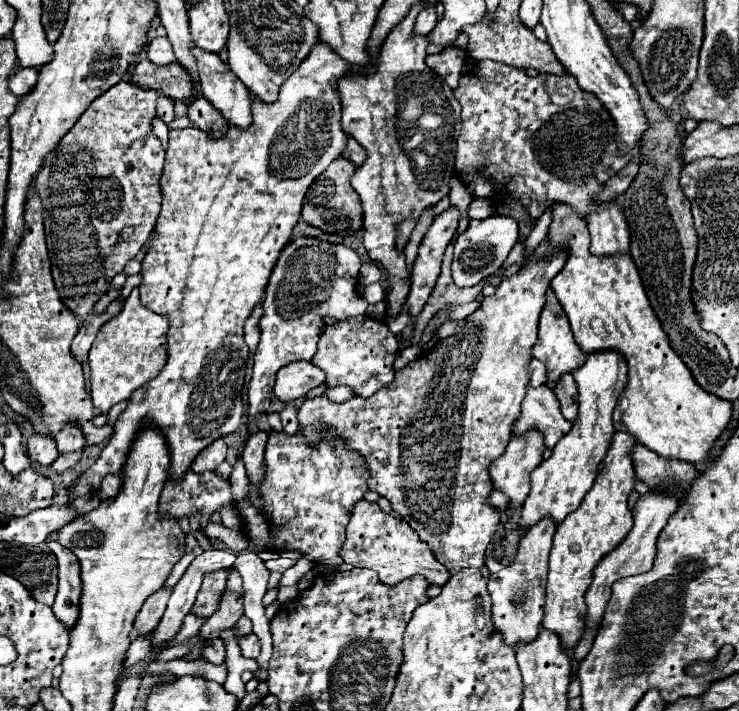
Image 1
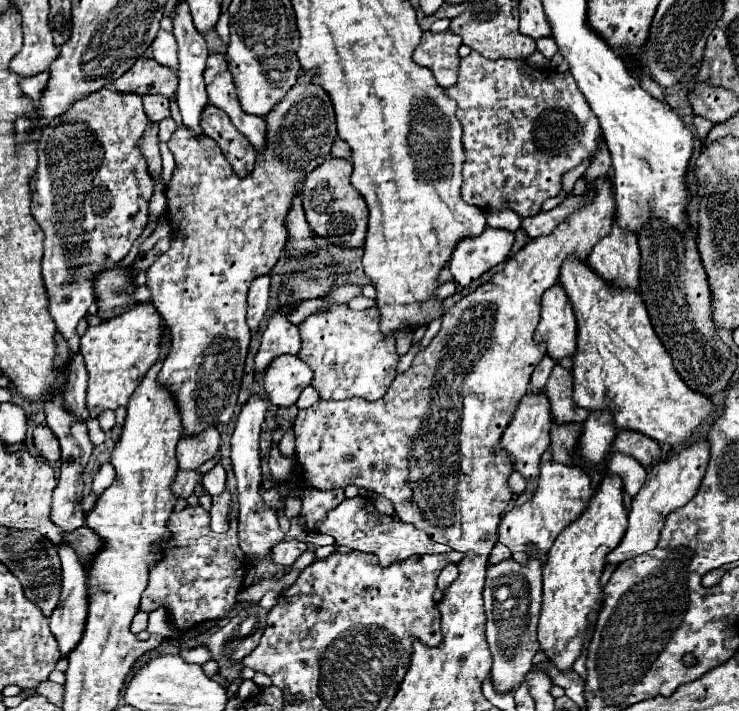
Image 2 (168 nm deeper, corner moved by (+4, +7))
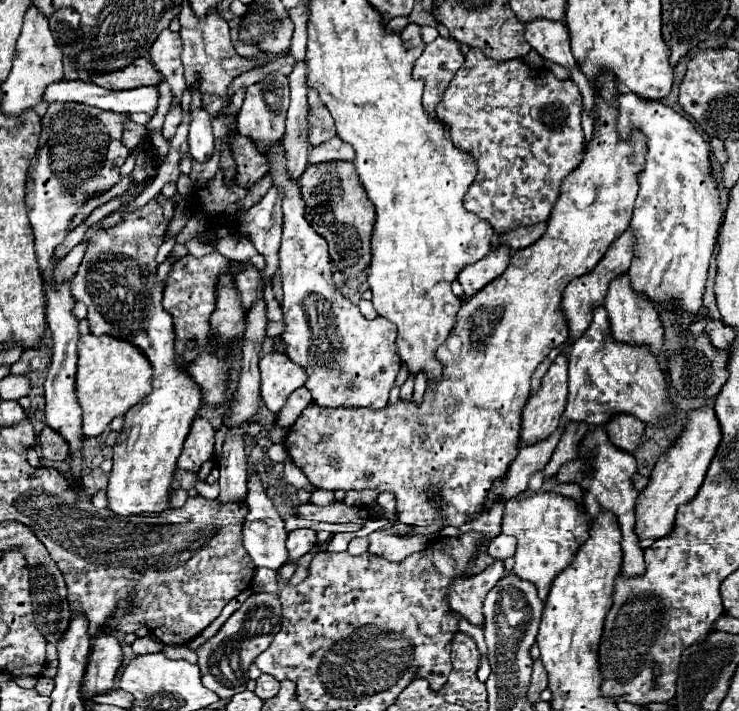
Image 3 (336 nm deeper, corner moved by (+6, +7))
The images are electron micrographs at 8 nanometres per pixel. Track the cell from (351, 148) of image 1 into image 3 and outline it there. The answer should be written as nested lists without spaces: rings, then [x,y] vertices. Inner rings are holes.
[[[332,137],[330,141],[312,147],[308,153],[308,161],[310,163],[320,163],[320,161],[334,161],[334,159],[342,159],[342,161],[352,161],[354,159],[354,149],[350,145],[346,145],[344,141],[340,141],[338,137]]]

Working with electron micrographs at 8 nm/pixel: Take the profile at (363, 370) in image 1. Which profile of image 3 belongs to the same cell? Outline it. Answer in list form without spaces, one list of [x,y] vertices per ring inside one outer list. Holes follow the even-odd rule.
[[[282,139],[272,143],[266,149],[266,157],[270,163],[270,175],[274,187],[282,191],[282,211],[284,211],[284,227],[282,227],[282,243],[278,251],[280,259],[280,275],[284,285],[282,313],[286,321],[286,329],[282,333],[282,341],[286,341],[286,355],[304,367],[308,373],[306,387],[310,389],[314,403],[320,407],[338,407],[338,405],[360,405],[370,409],[382,409],[388,403],[390,387],[398,375],[400,359],[394,349],[396,329],[384,317],[366,319],[350,299],[346,299],[332,281],[332,265],[328,257],[326,241],[308,225],[304,217],[304,201],[300,193],[298,181],[288,175],[288,159]],[[310,315],[332,317],[332,349],[328,359],[318,353],[316,339],[310,327]]]

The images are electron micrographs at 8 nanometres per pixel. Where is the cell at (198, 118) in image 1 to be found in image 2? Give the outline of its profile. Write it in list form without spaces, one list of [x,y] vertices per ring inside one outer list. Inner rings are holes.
[[[208,105],[202,113],[202,129],[206,137],[212,137],[228,163],[240,177],[248,177],[256,163],[256,149],[252,143],[232,125],[230,117],[214,105]]]

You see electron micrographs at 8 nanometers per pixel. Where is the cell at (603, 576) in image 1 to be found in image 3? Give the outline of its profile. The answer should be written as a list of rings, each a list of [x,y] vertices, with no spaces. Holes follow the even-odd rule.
[[[708,407],[696,409],[688,413],[688,423],[678,437],[678,441],[658,459],[650,483],[646,489],[640,491],[636,499],[636,527],[634,533],[640,541],[644,539],[660,539],[666,537],[672,531],[674,525],[674,515],[676,509],[684,503],[690,503],[694,495],[698,493],[706,469],[716,453],[718,441],[720,441],[720,429],[718,429],[718,419],[714,417],[714,411]]]

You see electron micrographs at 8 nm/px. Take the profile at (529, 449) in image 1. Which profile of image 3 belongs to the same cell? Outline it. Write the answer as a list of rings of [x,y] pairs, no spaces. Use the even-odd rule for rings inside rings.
[[[560,353],[556,361],[550,365],[548,373],[542,377],[540,389],[532,391],[528,397],[524,409],[522,409],[522,427],[520,427],[520,441],[524,445],[534,445],[538,441],[544,441],[554,433],[560,425],[560,417],[566,407],[566,395],[568,395],[568,357]]]

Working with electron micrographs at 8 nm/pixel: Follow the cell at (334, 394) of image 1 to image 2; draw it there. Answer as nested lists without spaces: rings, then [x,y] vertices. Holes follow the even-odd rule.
[[[306,387],[306,389],[302,391],[302,395],[298,397],[298,401],[296,401],[296,407],[298,407],[298,409],[306,409],[306,407],[314,405],[318,399],[320,399],[320,397],[318,397],[316,389],[314,389],[314,387]]]

